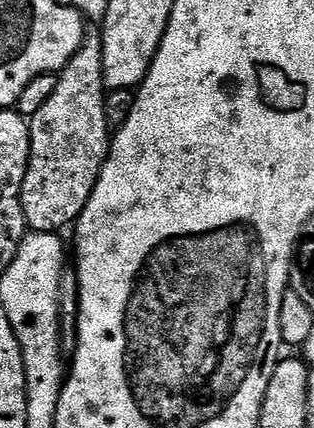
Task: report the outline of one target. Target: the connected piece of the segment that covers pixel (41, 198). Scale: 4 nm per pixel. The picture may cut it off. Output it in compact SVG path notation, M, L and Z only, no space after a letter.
M85 34L84 43L74 53L74 57L58 72L58 86L50 96L50 101L30 117L30 137L32 148L28 158L26 177L22 181L22 209L25 224L32 231L63 232L63 227L71 228L84 212L90 193L108 159L110 128L106 121L106 88L102 73L102 41L99 34Z

